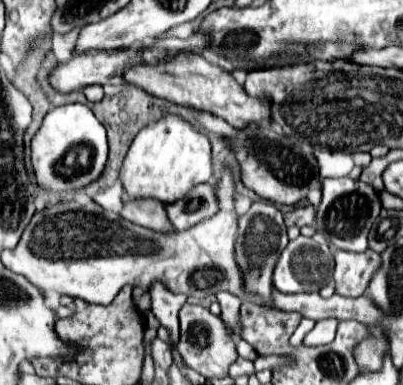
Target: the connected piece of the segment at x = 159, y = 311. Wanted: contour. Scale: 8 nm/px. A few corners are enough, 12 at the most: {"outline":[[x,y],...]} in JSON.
{"outline":[[160,282],[148,290],[152,312],[170,332],[176,348],[178,310],[186,294],[176,294]]}

